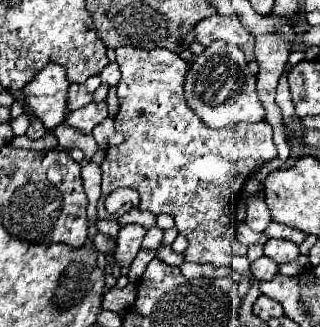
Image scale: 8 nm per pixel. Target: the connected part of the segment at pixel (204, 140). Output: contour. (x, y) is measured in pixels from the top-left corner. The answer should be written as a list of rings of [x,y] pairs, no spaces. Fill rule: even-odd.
[[[118,47],[116,61],[122,69],[122,79],[118,83],[120,111],[114,119],[116,131],[122,133],[124,141],[116,147],[106,149],[106,159],[102,161],[102,197],[98,201],[98,219],[118,219],[132,209],[132,203],[122,205],[114,215],[104,209],[104,199],[116,187],[132,187],[140,193],[140,209],[154,215],[168,213],[176,219],[176,229],[188,239],[186,261],[210,263],[214,267],[230,265],[232,249],[230,243],[236,237],[234,211],[242,201],[242,189],[250,171],[268,159],[278,157],[272,141],[272,129],[268,123],[258,125],[230,125],[224,129],[210,129],[204,121],[186,105],[184,83],[190,65],[176,53],[168,49],[138,49],[138,47]]]

